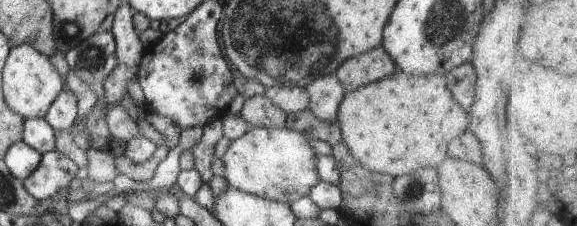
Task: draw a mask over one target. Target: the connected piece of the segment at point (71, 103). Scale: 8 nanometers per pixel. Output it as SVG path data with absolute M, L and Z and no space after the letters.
M68 87L60 91L48 108L45 120L54 131L71 130L78 116L78 99Z

